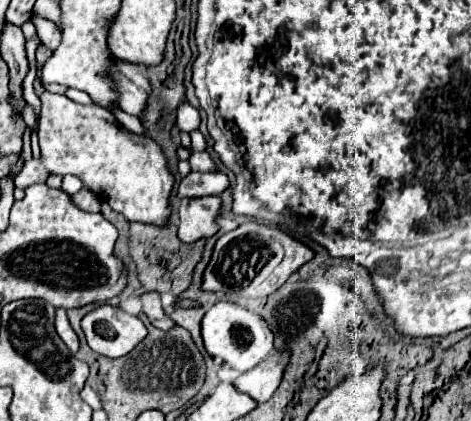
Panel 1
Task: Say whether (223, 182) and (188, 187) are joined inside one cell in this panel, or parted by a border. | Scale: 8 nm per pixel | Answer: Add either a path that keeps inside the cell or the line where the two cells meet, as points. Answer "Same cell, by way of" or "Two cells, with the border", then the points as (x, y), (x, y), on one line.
Same cell, by way of (213, 184)

